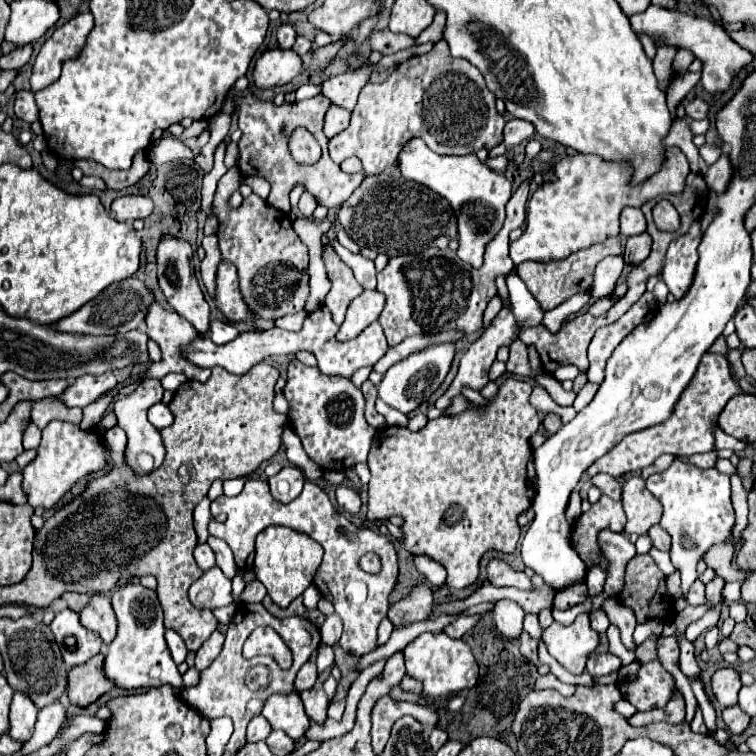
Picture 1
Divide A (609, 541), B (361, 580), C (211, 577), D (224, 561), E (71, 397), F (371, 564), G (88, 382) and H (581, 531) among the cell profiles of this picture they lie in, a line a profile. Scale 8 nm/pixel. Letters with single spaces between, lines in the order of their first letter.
A
B
C
D
E G
F
H

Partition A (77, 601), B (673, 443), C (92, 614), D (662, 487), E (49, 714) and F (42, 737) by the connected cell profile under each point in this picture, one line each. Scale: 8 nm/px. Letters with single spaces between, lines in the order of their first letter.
A
B
C
D
E F

